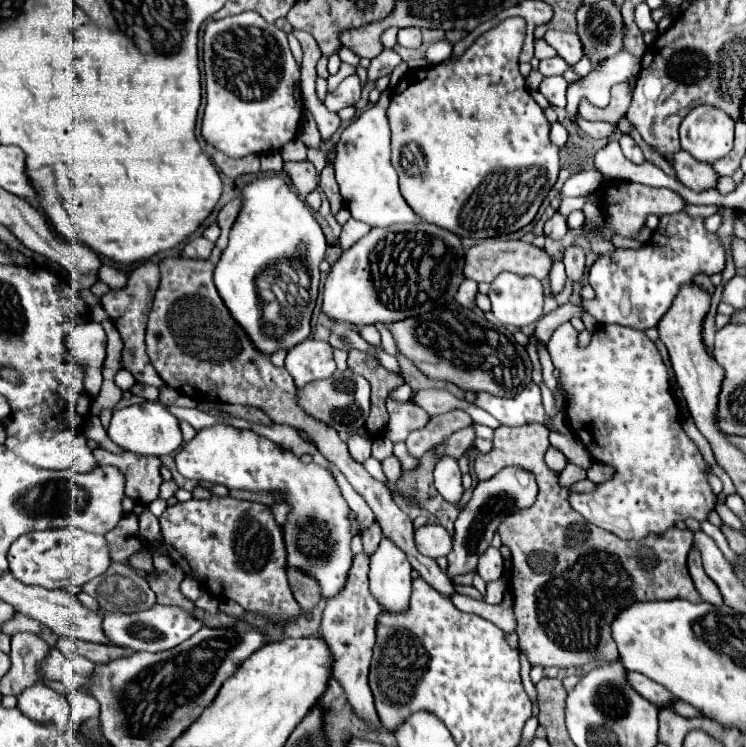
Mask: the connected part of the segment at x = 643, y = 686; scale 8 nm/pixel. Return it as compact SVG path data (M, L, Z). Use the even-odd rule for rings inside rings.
M627 671L627 683L631 683L631 687L633 687L639 695L643 695L647 701L651 701L651 703L655 703L655 705L663 705L663 703L667 703L669 699L673 699L673 695L671 695L665 687L661 687L659 683L647 679L647 677L641 675L641 673Z

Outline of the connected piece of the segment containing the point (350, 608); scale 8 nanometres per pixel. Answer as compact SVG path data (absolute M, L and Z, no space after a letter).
M361 551L353 559L353 567L349 571L345 589L337 597L327 601L321 621L321 637L333 655L333 677L345 689L347 701L351 703L355 715L361 721L379 727L381 723L379 723L379 715L375 715L375 703L373 703L371 687L367 683L367 675L369 675L369 661L375 643L375 623L377 623L377 615L381 613L381 607L379 601L371 595L367 571L369 571L369 555Z

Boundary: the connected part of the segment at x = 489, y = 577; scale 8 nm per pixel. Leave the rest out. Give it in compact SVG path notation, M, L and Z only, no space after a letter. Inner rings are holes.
M489 547L481 557L479 557L479 565L477 565L477 573L485 579L485 581L493 581L497 577L501 577L503 573L503 557L495 547Z

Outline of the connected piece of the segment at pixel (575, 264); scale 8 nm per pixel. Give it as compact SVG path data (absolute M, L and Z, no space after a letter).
M569 247L565 251L565 269L567 269L567 277L573 283L581 283L583 275L585 275L585 253L581 247Z

